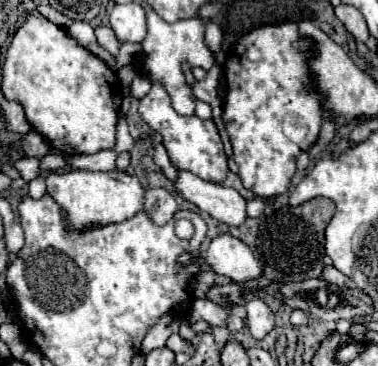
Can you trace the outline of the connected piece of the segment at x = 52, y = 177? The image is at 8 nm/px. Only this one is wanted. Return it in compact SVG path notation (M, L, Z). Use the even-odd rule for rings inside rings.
M65 170L49 172L45 176L47 192L57 200L57 204L67 212L69 228L81 230L91 224L111 224L123 222L143 210L145 190L137 176L109 170L109 172L89 172L89 170Z

